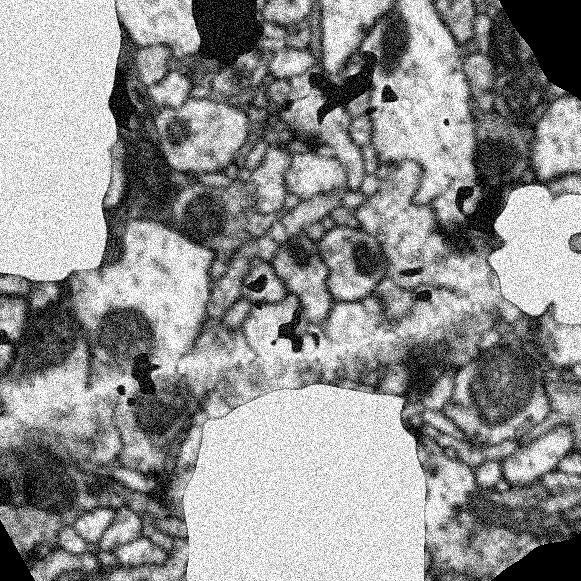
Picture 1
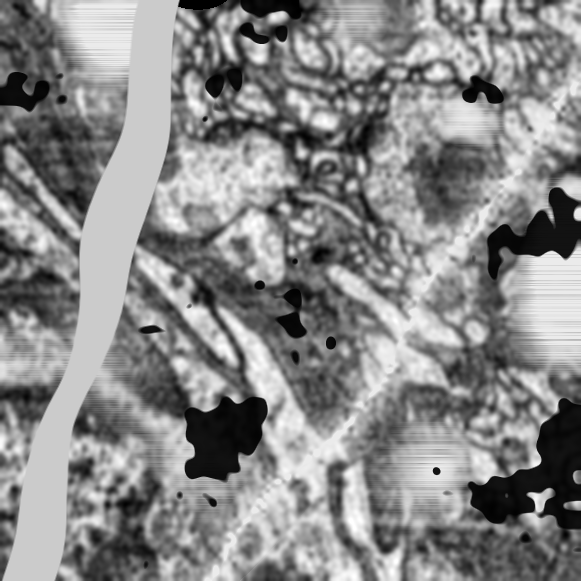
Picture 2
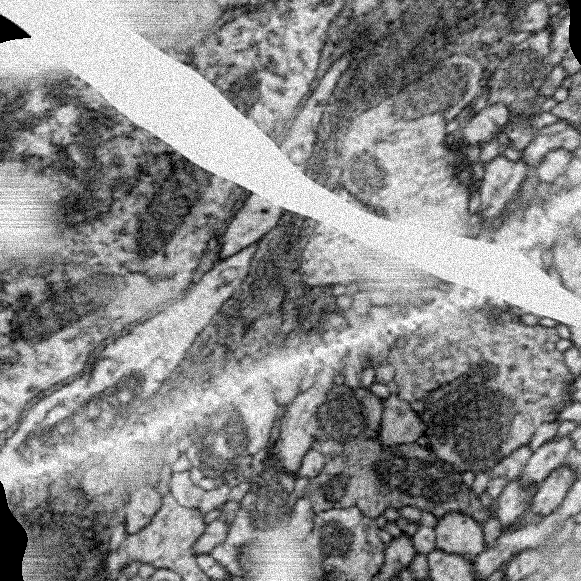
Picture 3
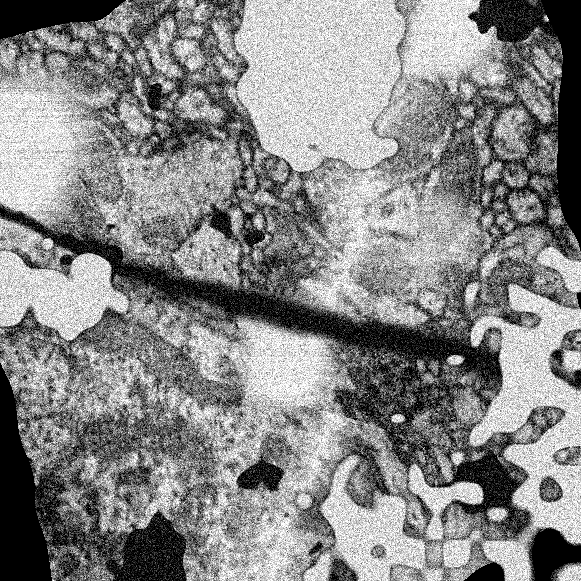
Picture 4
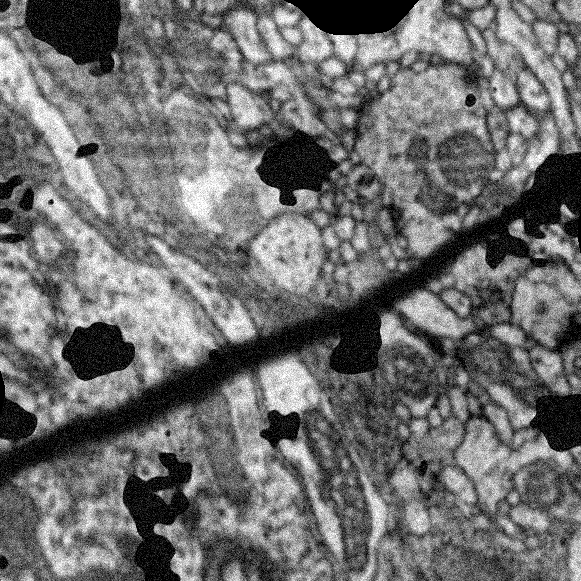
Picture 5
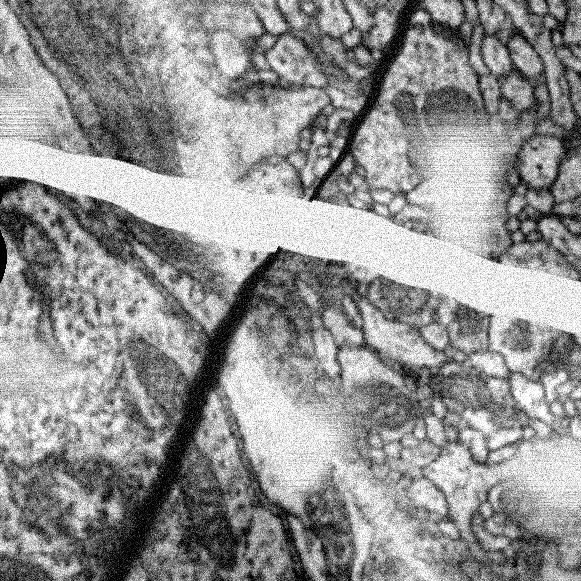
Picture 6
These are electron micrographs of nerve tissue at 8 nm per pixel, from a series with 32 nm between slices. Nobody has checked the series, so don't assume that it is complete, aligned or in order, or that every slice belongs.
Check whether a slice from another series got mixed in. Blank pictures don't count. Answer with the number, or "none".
1

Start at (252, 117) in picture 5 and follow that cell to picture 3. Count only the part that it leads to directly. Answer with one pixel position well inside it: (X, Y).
(480, 128)

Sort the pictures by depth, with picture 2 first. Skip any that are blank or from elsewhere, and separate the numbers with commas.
2, 4, 3, 6, 5

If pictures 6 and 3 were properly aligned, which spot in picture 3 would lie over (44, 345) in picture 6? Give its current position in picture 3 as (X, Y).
(215, 14)

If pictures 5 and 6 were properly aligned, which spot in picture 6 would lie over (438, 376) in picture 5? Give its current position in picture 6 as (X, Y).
(413, 404)

